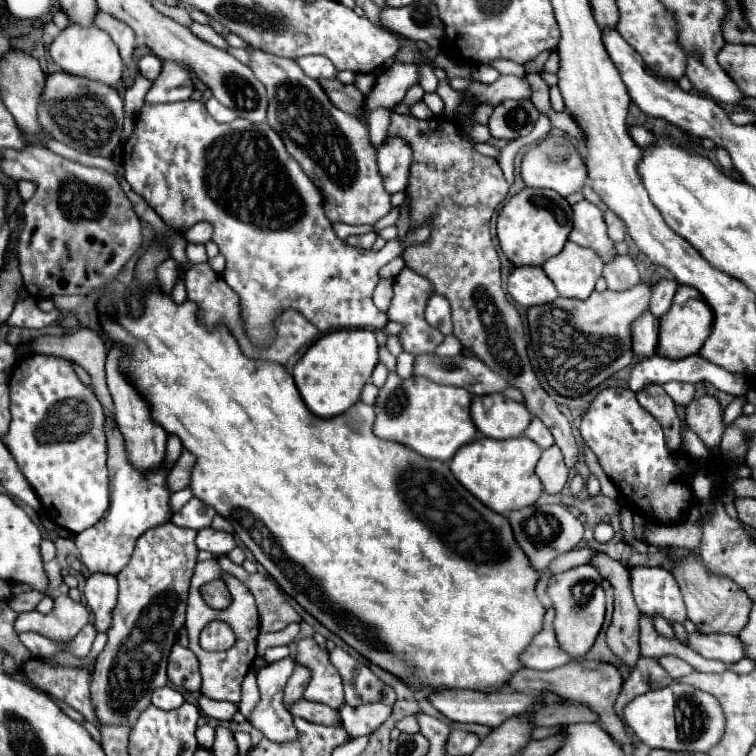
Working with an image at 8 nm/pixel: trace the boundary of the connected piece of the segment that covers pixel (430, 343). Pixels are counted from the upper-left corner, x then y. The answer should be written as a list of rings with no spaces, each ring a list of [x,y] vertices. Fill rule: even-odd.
[[[403,268],[399,272],[399,276],[395,278],[395,284],[393,286],[395,286],[395,296],[391,300],[391,306],[387,310],[387,316],[389,316],[389,320],[395,320],[395,322],[405,324],[403,332],[399,334],[401,344],[403,344],[403,350],[409,352],[409,354],[413,354],[413,356],[415,354],[431,354],[431,352],[435,352],[435,348],[443,342],[443,334],[439,330],[433,330],[433,326],[429,326],[425,322],[425,316],[423,316],[423,310],[427,306],[427,300],[433,294],[433,288],[429,286],[429,282],[425,278],[421,278],[411,268]]]

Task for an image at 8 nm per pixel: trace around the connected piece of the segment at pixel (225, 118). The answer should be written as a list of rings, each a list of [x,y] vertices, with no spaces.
[[[209,98],[209,100],[205,102],[205,108],[207,108],[207,112],[209,112],[217,122],[233,122],[233,120],[237,118],[237,114],[235,114],[233,110],[225,108],[225,106],[219,104],[215,98]]]

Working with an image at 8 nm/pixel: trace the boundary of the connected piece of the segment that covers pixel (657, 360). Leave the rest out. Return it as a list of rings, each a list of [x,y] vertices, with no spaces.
[[[699,354],[695,356],[689,356],[689,358],[683,358],[683,360],[669,360],[669,358],[663,358],[663,356],[649,356],[649,358],[643,358],[641,362],[637,362],[631,370],[631,378],[629,378],[629,388],[633,392],[649,386],[649,384],[665,384],[665,382],[671,382],[671,380],[677,380],[677,382],[711,382],[715,388],[723,390],[723,392],[729,392],[733,396],[741,396],[749,390],[749,384],[747,384],[747,378],[745,376],[739,376],[739,374],[731,374],[731,372],[725,372],[723,368],[711,364],[711,362],[705,362],[705,358],[701,358]]]

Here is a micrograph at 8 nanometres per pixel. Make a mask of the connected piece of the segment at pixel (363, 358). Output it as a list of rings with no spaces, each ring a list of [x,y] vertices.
[[[337,330],[323,334],[295,364],[293,378],[307,408],[319,418],[331,418],[347,412],[369,382],[379,362],[377,340],[371,330]]]

